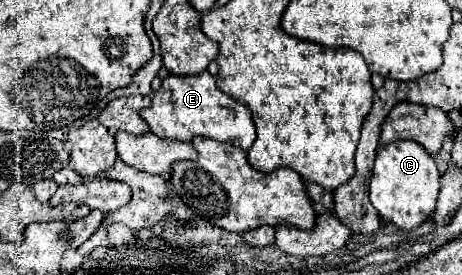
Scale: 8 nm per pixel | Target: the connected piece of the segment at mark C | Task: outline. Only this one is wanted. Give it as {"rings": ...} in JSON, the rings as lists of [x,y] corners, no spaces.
{"rings":[[[393,141],[379,147],[369,179],[369,199],[385,221],[391,221],[401,229],[419,227],[433,213],[439,187],[437,165],[417,141]]]}

